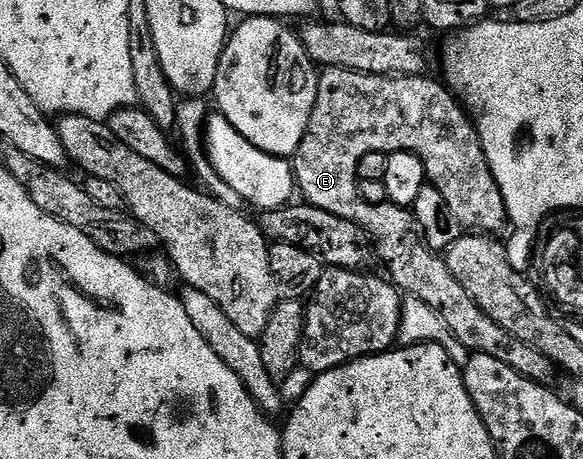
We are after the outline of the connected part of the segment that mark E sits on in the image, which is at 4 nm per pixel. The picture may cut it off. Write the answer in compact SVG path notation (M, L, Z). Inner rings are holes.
M326 67L320 72L317 80L317 100L311 109L311 121L307 125L307 133L303 137L303 141L299 145L299 149L291 157L293 176L296 179L296 190L299 192L300 198L311 204L315 209L323 209L323 213L331 213L335 217L339 217L343 221L349 221L360 227L366 236L371 240L372 250L381 258L381 263L385 266L384 274L388 276L394 287L398 291L404 293L410 299L418 299L423 301L423 305L427 305L431 309L435 309L435 313L439 313L439 317L443 321L443 325L447 325L447 329L451 329L451 333L455 333L455 338L464 345L472 354L487 353L487 357L495 357L495 361L503 361L503 365L507 365L507 369L515 369L515 373L519 373L523 377L527 377L536 383L546 385L552 384L554 381L553 374L555 368L552 361L547 357L543 357L543 353L539 353L539 349L531 349L531 345L526 345L523 341L519 341L519 337L511 337L511 333L507 333L507 329L503 329L503 325L495 325L495 321L491 321L491 317L487 317L487 313L483 313L483 309L479 309L479 305L475 305L475 301L471 301L471 297L467 294L467 289L463 289L463 285L459 285L459 281L455 281L455 277L451 277L451 269L447 269L444 258L438 252L429 248L425 243L425 239L421 236L421 226L417 224L417 218L413 215L412 210L396 207L393 203L380 203L379 205L371 205L367 201L363 201L361 196L361 184L357 178L357 170L359 169L359 161L363 161L363 157L367 157L367 153L393 154L395 152L411 152L415 153L421 161L423 161L425 176L428 182L435 188L439 189L439 193L447 200L447 205L454 211L455 217L458 218L461 227L464 230L480 233L480 234L498 234L504 226L508 224L508 215L506 213L506 202L503 201L502 191L499 189L498 183L495 181L494 174L491 173L490 163L485 159L485 154L481 148L481 138L477 135L477 128L473 125L473 120L469 118L464 106L459 102L456 94L450 91L444 82L429 79L425 75L368 75L367 73L359 73L358 71L348 71L342 67Z

